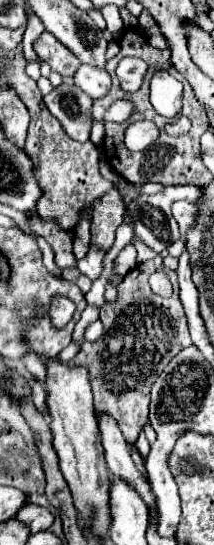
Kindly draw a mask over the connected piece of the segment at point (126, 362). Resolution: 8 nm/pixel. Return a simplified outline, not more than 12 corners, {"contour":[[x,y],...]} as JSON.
{"contour":[[149,275],[117,285],[103,335],[69,367],[89,369],[95,411],[127,443],[147,425],[149,391],[167,355],[191,345],[177,289]]}

